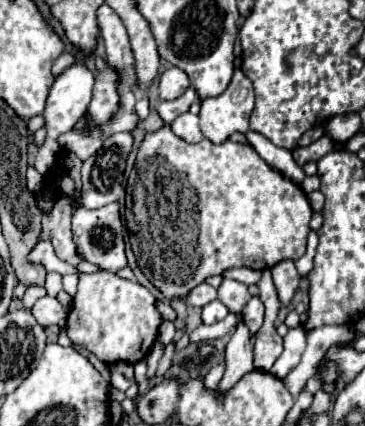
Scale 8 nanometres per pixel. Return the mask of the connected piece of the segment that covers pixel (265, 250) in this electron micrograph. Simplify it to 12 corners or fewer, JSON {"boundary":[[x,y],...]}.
{"boundary":[[144,137],[136,263],[170,301],[306,251],[302,187],[234,141]]}

